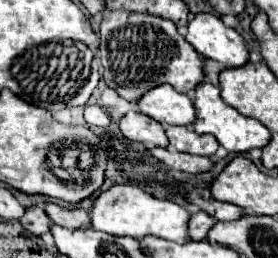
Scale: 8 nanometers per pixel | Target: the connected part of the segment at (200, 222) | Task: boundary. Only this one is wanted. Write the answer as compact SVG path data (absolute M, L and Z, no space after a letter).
M196 212L190 214L190 222L188 222L188 236L192 240L204 240L206 232L210 230L210 226L214 224L214 220L206 214L206 212Z

